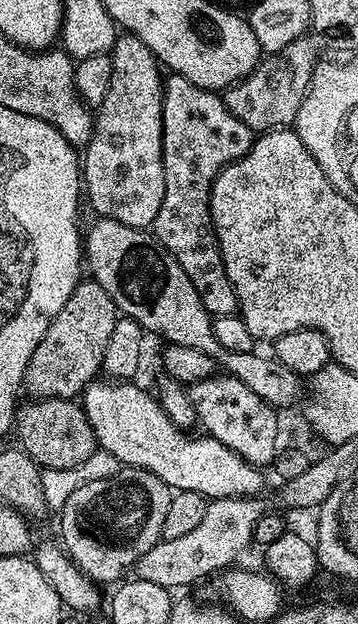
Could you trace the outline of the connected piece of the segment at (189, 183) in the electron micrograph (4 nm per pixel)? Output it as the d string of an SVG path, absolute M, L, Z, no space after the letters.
M171 74L163 83L161 124L165 200L161 200L161 212L153 223L155 239L185 268L185 276L193 280L201 304L212 316L235 314L239 301L229 284L211 223L211 184L229 163L247 155L253 131L230 114L216 91L201 88L180 74Z

